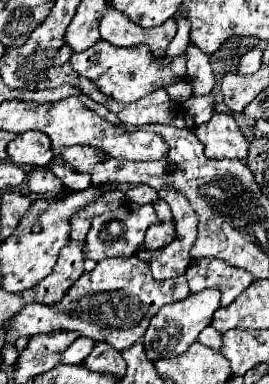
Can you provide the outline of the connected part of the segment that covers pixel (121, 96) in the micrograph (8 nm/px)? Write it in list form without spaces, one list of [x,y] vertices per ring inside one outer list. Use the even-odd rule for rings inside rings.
[[[98,41],[96,45],[88,47],[86,51],[80,53],[72,53],[70,57],[70,65],[74,71],[78,71],[80,75],[88,77],[90,81],[94,81],[98,85],[100,91],[104,91],[106,95],[114,97],[116,101],[122,103],[130,103],[136,101],[160,87],[178,83],[178,81],[186,81],[186,55],[176,55],[172,57],[172,61],[168,65],[162,65],[166,57],[158,59],[152,57],[152,51],[148,51],[148,47],[140,45],[140,47],[114,47],[108,41]]]

